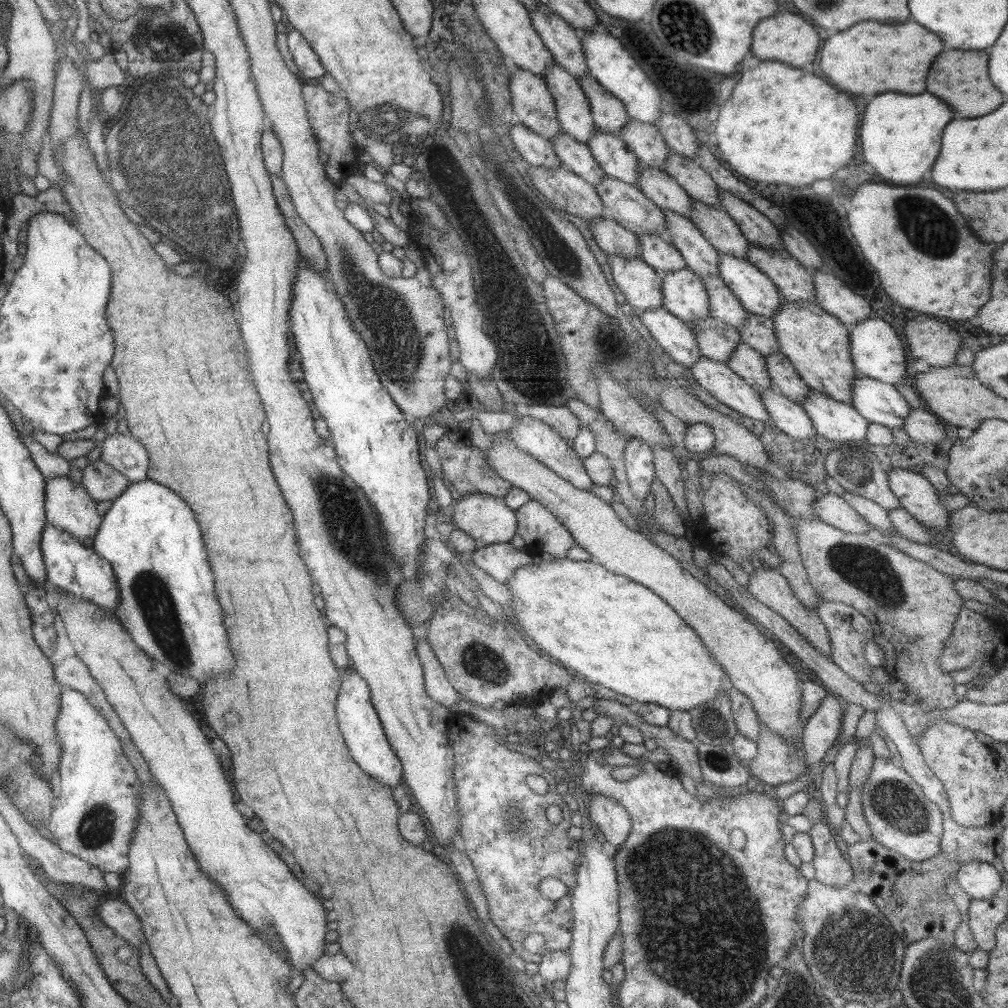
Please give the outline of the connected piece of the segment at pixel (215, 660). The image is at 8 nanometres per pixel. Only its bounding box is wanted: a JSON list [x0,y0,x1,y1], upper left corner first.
[93,479,233,684]

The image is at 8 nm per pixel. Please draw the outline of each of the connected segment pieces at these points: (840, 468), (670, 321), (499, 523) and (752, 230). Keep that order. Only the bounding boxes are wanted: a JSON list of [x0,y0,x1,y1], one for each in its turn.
[[824,444,900,510],[637,306,701,368],[449,493,517,545],[719,190,784,249]]

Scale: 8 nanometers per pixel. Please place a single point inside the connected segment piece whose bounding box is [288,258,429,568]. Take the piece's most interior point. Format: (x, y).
(374, 446)

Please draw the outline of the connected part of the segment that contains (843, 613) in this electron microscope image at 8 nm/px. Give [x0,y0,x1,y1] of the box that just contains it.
[817,602,875,683]

